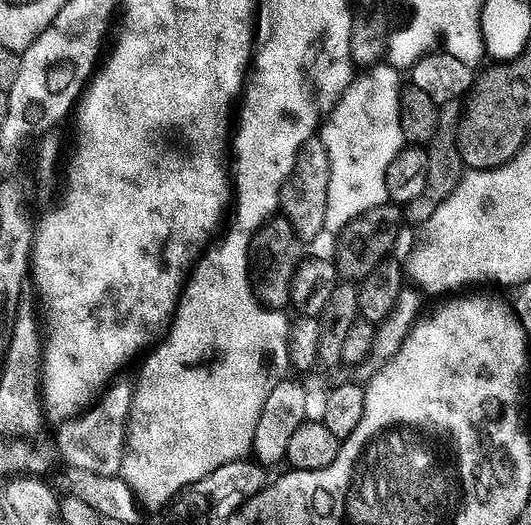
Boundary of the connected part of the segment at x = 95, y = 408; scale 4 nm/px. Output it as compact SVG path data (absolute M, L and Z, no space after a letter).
M131 381L111 383L93 401L87 410L75 418L59 423L56 434L55 449L61 456L68 458L68 466L86 469L90 473L115 475L120 469L120 461L124 455L124 440L128 425L128 413L132 407L134 386Z

